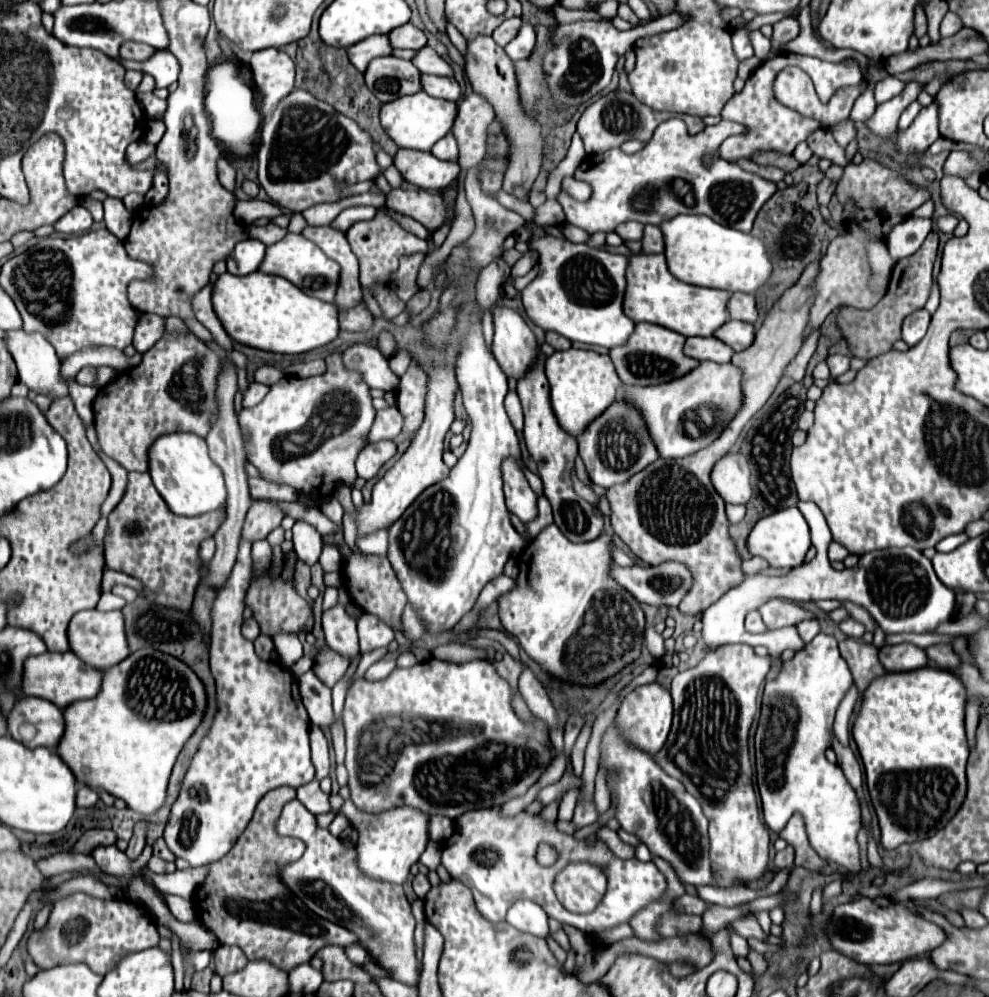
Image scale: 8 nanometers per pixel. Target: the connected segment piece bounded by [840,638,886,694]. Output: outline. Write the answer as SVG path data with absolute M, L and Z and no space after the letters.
M846 638L840 642L840 654L848 662L850 672L854 676L854 684L860 694L870 686L874 678L880 678L886 674L886 668L882 666L878 658L878 648L874 644L864 644L854 638Z

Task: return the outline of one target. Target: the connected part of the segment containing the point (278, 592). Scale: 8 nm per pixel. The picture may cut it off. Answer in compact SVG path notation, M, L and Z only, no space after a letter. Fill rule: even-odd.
M268 572L260 580L252 580L246 604L252 608L254 618L260 624L260 630L268 636L276 632L294 632L294 634L310 632L312 628L312 610L306 604L306 600L296 594L296 590L292 588L292 582L282 582L282 578L270 580Z

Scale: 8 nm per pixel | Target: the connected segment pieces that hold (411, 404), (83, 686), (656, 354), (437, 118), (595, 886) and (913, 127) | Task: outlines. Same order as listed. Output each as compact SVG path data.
M412 360L404 376L400 376L400 384L396 388L398 410L404 418L402 432L416 432L424 418L424 398L426 398L426 372L422 366Z
M46 652L34 658L28 658L24 666L24 690L26 696L36 696L36 698L46 698L48 702L54 702L56 706L70 706L72 702L94 698L100 688L102 688L102 678L104 672L98 668L92 668L90 664L82 662L74 652Z
M640 322L640 324L636 324L636 330L630 336L630 342L626 346L618 346L618 348L610 350L610 358L624 384L632 384L632 386L664 384L664 382L682 378L700 366L698 360L684 354L684 340L686 338L674 330L668 330L658 324Z
M418 92L410 98L398 98L398 102L384 104L380 110L380 122L386 134L400 148L410 148L420 152L430 152L432 146L452 130L454 120L456 120L456 104L448 100L436 100L426 92Z
M570 862L556 874L554 892L568 911L584 914L592 912L600 904L606 884L608 880L602 866L590 862Z
M934 104L920 110L914 122L906 130L898 130L894 136L896 148L902 154L922 154L930 148L930 144L940 138L938 132L938 108Z

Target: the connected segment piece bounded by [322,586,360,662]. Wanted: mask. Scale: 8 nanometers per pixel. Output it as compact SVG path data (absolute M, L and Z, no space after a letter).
M340 586L338 588L338 604L324 612L322 626L324 626L328 646L352 662L358 656L360 648L358 648L356 620L346 612L348 604L350 604L348 590L346 590L346 586Z

